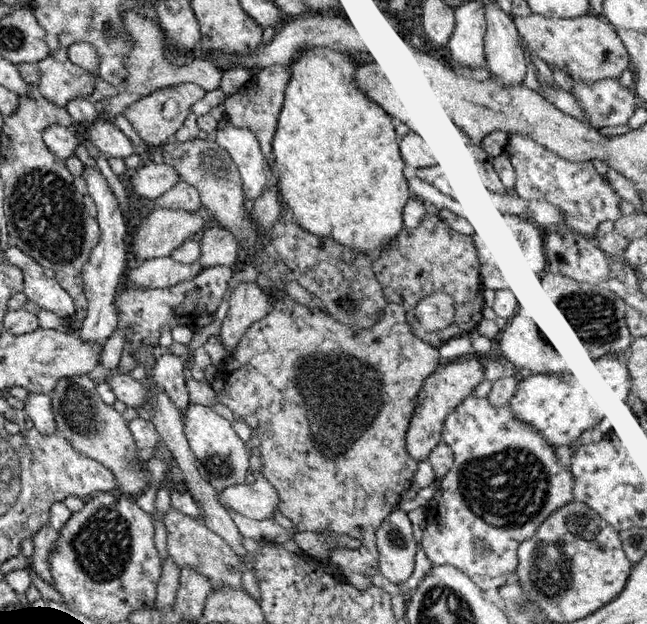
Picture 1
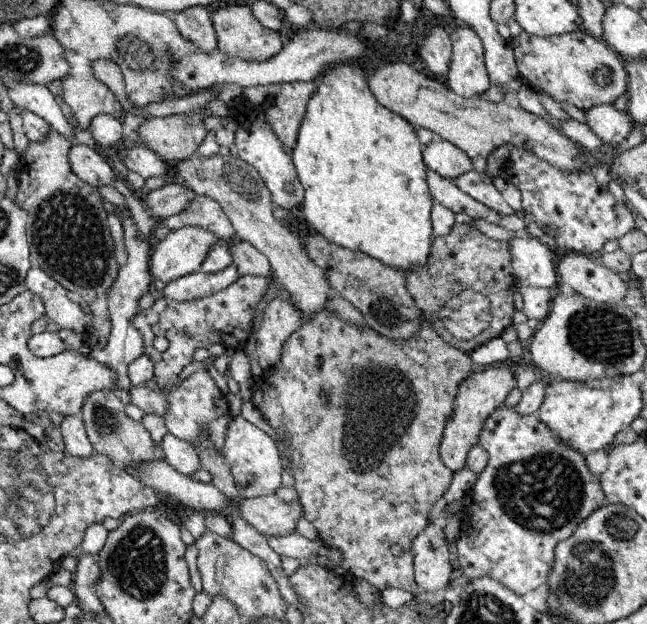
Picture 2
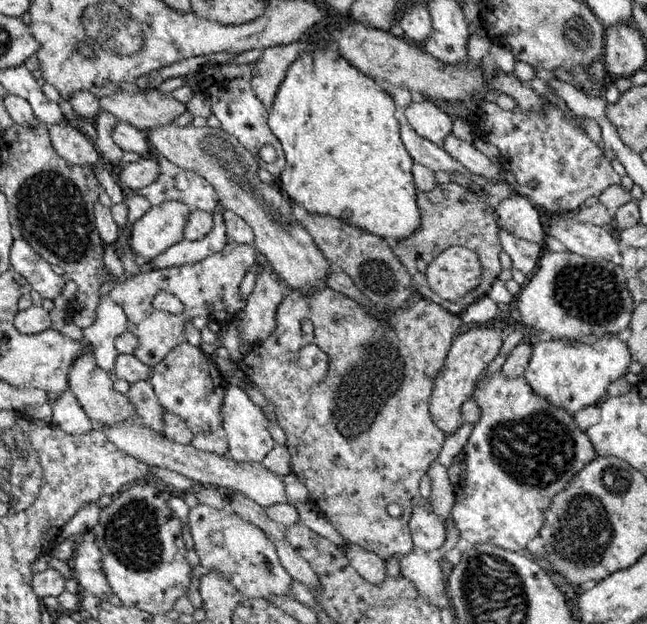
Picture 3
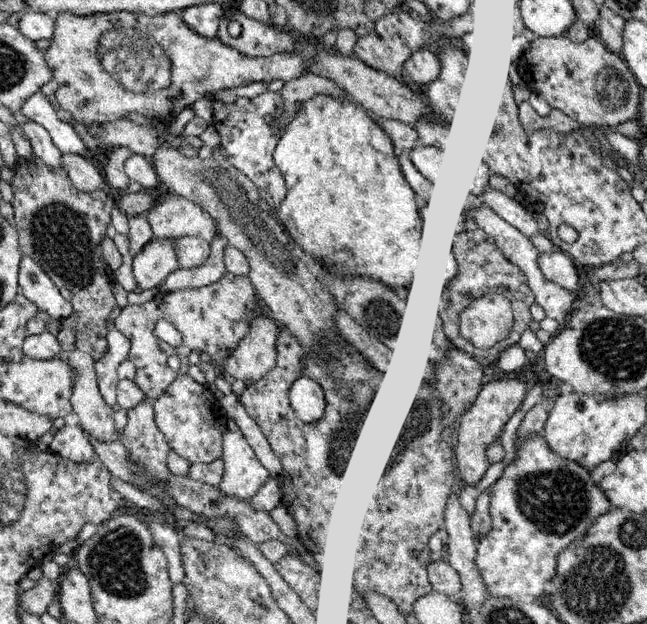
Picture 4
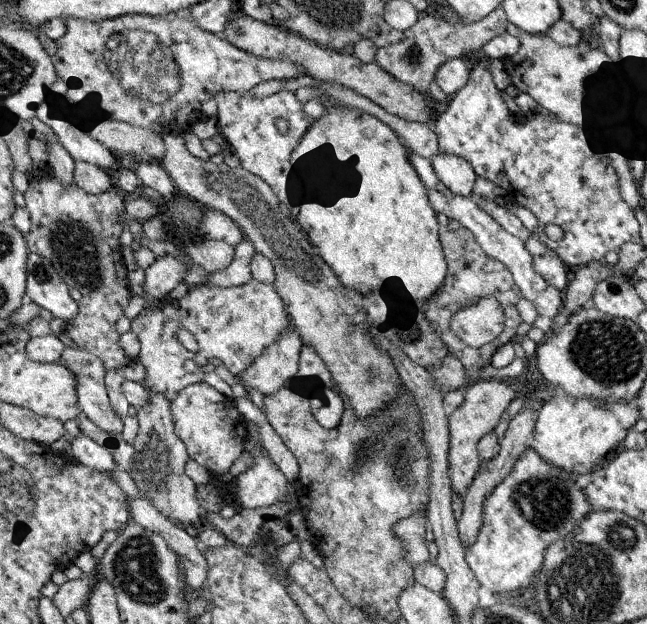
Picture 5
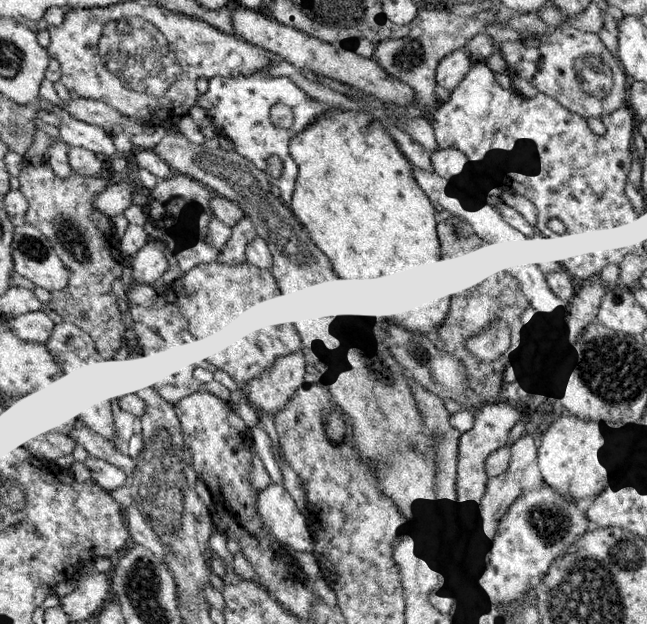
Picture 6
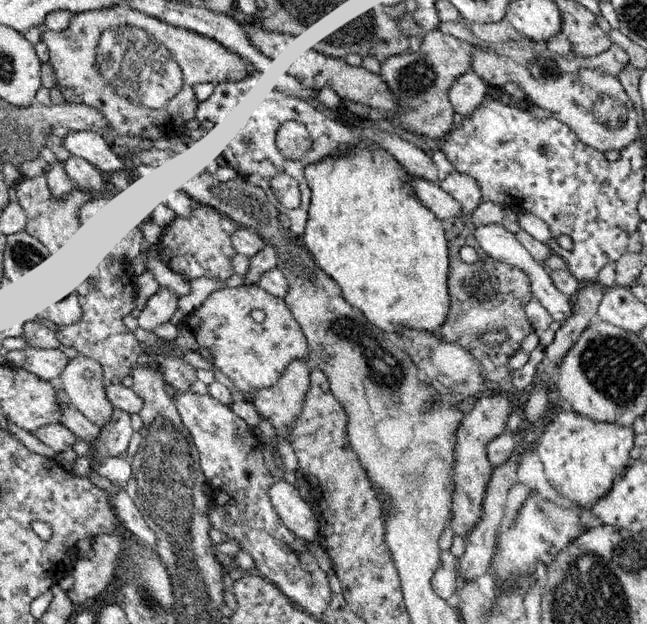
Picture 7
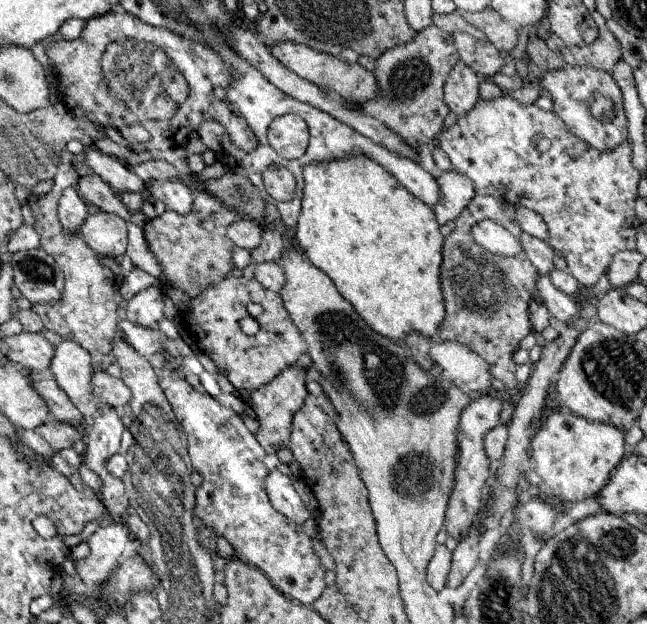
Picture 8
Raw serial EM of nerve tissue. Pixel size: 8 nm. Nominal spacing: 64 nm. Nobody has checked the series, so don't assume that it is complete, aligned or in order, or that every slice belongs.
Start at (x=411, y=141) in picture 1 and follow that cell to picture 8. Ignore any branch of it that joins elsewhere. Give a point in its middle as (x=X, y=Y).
(x=457, y=192)

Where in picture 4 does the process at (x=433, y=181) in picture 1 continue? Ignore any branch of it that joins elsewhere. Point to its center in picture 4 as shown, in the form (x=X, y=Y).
(x=510, y=210)

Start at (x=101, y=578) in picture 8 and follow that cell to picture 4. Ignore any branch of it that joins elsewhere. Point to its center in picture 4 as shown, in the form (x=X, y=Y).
(x=34, y=601)

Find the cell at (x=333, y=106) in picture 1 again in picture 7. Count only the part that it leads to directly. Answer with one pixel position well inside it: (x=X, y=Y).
(x=365, y=226)

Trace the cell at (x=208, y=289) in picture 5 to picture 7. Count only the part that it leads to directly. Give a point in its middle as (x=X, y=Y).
(x=252, y=353)

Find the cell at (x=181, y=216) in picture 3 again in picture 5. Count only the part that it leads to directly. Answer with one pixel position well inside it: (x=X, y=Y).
(x=166, y=272)

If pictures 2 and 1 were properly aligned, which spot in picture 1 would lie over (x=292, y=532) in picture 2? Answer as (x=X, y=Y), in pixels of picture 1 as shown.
(x=261, y=518)

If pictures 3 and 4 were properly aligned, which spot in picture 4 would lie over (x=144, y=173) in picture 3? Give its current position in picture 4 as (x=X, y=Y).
(x=149, y=200)

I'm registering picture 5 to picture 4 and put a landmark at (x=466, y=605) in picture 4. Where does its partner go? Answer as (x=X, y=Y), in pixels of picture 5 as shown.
(x=454, y=603)

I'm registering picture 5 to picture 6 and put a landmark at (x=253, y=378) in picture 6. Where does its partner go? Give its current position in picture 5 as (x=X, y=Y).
(x=251, y=373)

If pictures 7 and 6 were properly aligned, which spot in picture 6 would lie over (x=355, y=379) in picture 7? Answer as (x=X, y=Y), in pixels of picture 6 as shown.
(x=354, y=388)

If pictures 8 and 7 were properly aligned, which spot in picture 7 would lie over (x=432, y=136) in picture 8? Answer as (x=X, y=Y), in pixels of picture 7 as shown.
(x=439, y=144)

